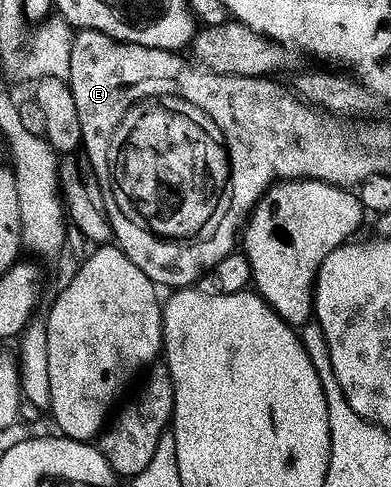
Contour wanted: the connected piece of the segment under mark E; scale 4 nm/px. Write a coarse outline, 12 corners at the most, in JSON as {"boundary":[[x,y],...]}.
{"boundary":[[78,30],[112,236],[196,284],[348,122],[273,77]]}

